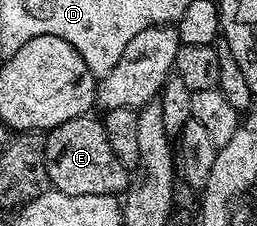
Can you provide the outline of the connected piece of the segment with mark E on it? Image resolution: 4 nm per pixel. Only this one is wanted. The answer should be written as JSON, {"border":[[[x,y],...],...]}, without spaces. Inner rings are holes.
{"border":[[[93,114],[71,118],[48,129],[44,141],[45,172],[56,191],[72,196],[112,196],[130,187],[131,176],[117,157],[118,149],[111,146],[104,123]]]}

